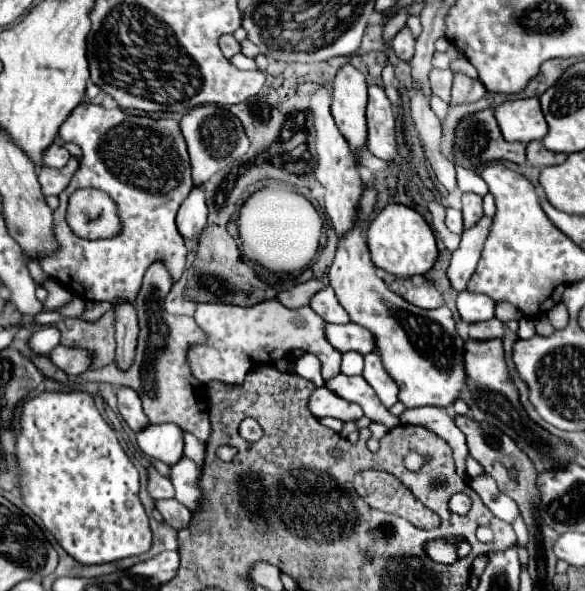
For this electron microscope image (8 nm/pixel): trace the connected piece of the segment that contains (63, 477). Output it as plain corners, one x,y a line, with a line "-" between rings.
77,391
77,393
39,393
35,399
29,399
23,403
21,409
21,433
17,437
17,461
19,461
19,469
21,469
21,491
23,491
23,501
25,505
41,517
41,521
45,523
45,527
55,535
55,539
59,541
59,545
71,555
75,557
79,563
83,565
99,565
99,563
109,563
109,561
117,561
117,559
125,559
131,555
141,555
145,551
149,551
151,547
151,529
149,529
149,519
145,515
145,509
139,501
139,471
135,469
135,465
129,461
129,457
125,455
123,447
117,441
115,431
103,421
101,413
95,407
95,401
91,395

